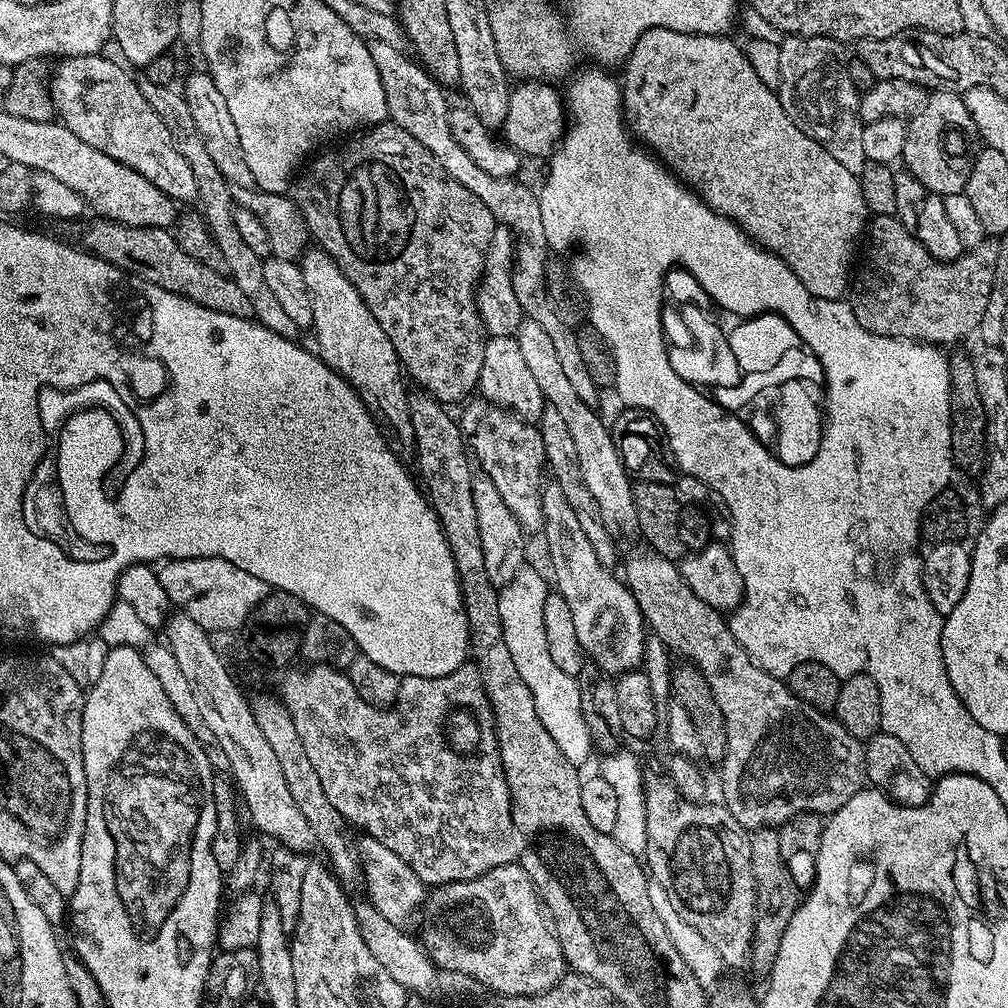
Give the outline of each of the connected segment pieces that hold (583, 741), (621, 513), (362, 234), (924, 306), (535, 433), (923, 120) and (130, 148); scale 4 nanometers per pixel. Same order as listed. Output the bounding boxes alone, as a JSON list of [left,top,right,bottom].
[[498,566,594,766],[514,319,636,534],[294,122,498,406],[850,216,999,346],[458,398,546,533],[903,90,981,197],[49,54,197,205]]

